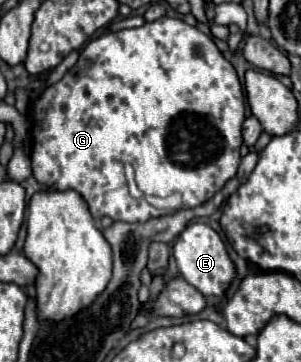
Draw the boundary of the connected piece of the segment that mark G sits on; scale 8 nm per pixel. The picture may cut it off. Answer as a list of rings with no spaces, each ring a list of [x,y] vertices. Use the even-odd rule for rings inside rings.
[[[159,18],[159,20],[155,20],[155,22],[145,22],[143,26],[139,26],[139,28],[131,28],[131,30],[119,30],[119,32],[109,32],[109,34],[103,34],[101,38],[95,38],[95,40],[91,40],[85,48],[83,48],[83,52],[79,54],[79,60],[77,60],[77,64],[57,82],[57,84],[53,84],[53,86],[49,86],[35,102],[31,102],[31,106],[29,106],[29,116],[31,116],[31,120],[33,120],[33,152],[31,152],[31,162],[33,162],[33,176],[41,182],[41,184],[45,184],[47,188],[55,188],[55,190],[77,190],[85,200],[87,200],[87,204],[89,204],[89,208],[91,208],[91,214],[93,214],[93,218],[95,220],[101,220],[103,216],[109,216],[111,220],[123,220],[123,222],[147,222],[149,218],[159,218],[159,216],[165,216],[167,213],[173,213],[177,210],[181,210],[183,208],[195,208],[195,206],[199,206],[199,204],[203,204],[205,200],[209,200],[213,194],[217,194],[223,186],[225,186],[225,182],[229,180],[229,178],[233,178],[235,174],[237,174],[237,168],[239,168],[239,162],[241,162],[241,144],[243,144],[243,138],[241,138],[241,124],[243,124],[243,120],[245,120],[245,98],[243,98],[243,90],[241,90],[241,82],[239,82],[239,78],[237,78],[237,72],[235,72],[235,68],[231,66],[231,62],[229,60],[225,60],[223,58],[223,54],[219,52],[219,48],[215,46],[215,42],[207,36],[207,34],[203,34],[201,30],[197,30],[195,26],[189,26],[189,24],[185,24],[183,20],[179,20],[179,18]],[[195,46],[201,46],[203,48],[203,56],[195,56]],[[125,162],[127,164],[131,164],[133,166],[133,176],[135,176],[135,184],[137,184],[137,188],[141,190],[141,196],[139,198],[133,198],[131,194],[129,194],[129,190],[127,190],[127,176],[125,176]],[[169,194],[177,194],[179,196],[179,200],[181,200],[181,208],[177,208],[177,210],[173,210],[173,208],[157,208],[157,206],[151,206],[147,200],[145,200],[145,196],[169,196]]]

